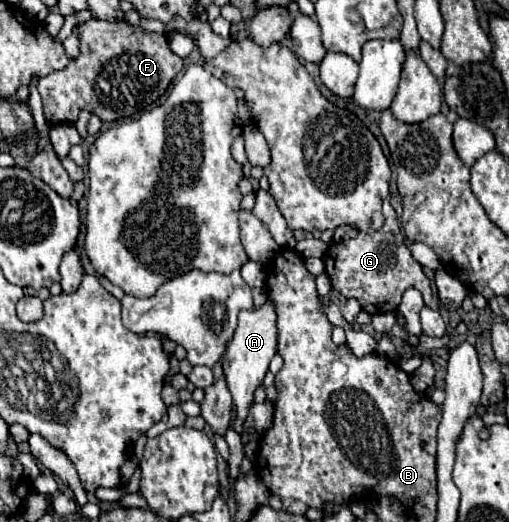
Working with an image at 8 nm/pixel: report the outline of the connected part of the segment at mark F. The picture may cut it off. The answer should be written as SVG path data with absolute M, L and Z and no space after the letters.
M90 19L80 27L80 57L72 59L62 71L54 71L38 81L38 91L44 101L44 117L50 125L56 123L76 123L80 109L86 109L100 117L102 121L118 121L132 117L148 109L160 95L166 93L170 81L184 69L182 59L170 51L168 37L164 33L148 33L140 27L128 25L126 21L110 23Z

